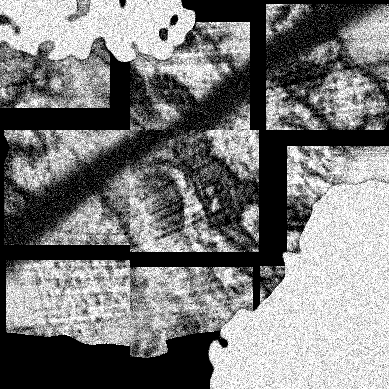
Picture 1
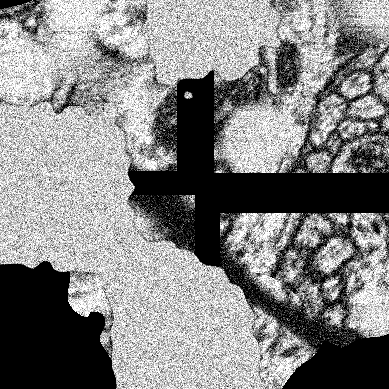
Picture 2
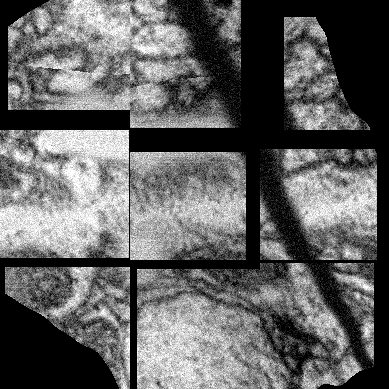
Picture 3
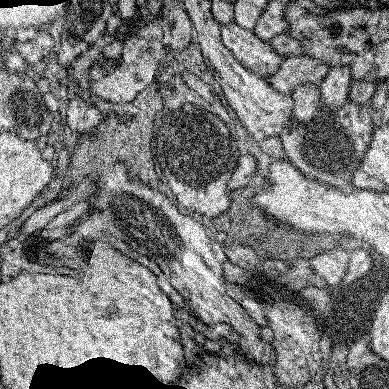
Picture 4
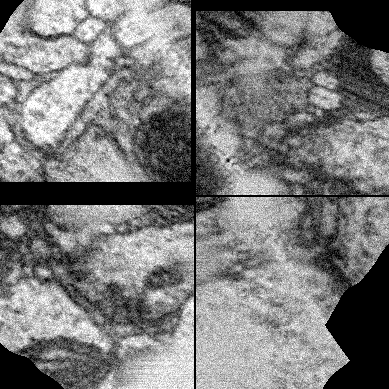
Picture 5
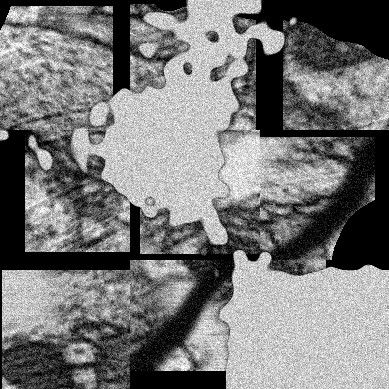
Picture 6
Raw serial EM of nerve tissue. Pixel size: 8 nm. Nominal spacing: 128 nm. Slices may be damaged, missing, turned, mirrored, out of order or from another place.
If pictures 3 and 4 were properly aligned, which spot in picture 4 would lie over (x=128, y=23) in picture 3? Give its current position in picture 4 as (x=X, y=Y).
(x=198, y=18)

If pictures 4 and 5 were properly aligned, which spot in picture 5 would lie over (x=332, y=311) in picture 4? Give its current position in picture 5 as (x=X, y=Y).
(x=363, y=115)

